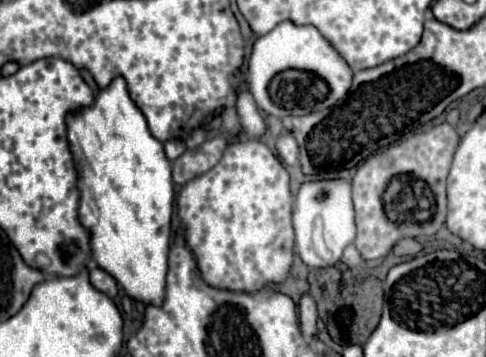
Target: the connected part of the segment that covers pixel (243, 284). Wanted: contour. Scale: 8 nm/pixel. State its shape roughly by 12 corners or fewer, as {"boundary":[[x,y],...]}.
{"boundary":[[259,139],[185,183],[177,215],[203,281],[283,283],[289,173]]}

